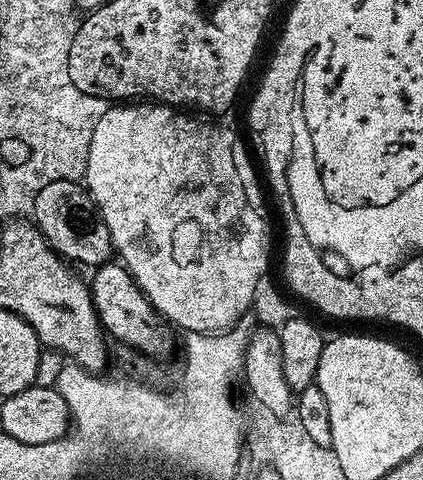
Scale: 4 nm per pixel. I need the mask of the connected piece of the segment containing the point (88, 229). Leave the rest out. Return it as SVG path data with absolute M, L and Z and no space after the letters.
M50 180L46 183L46 187L42 187L42 191L38 191L34 199L30 217L48 245L65 261L77 266L95 267L113 260L110 231L97 213L92 196L79 180Z

